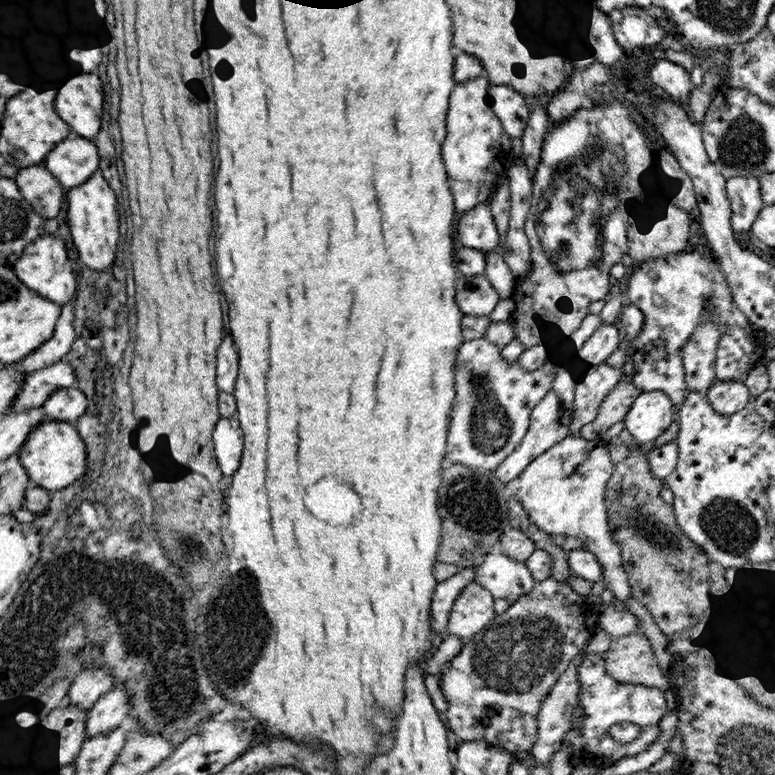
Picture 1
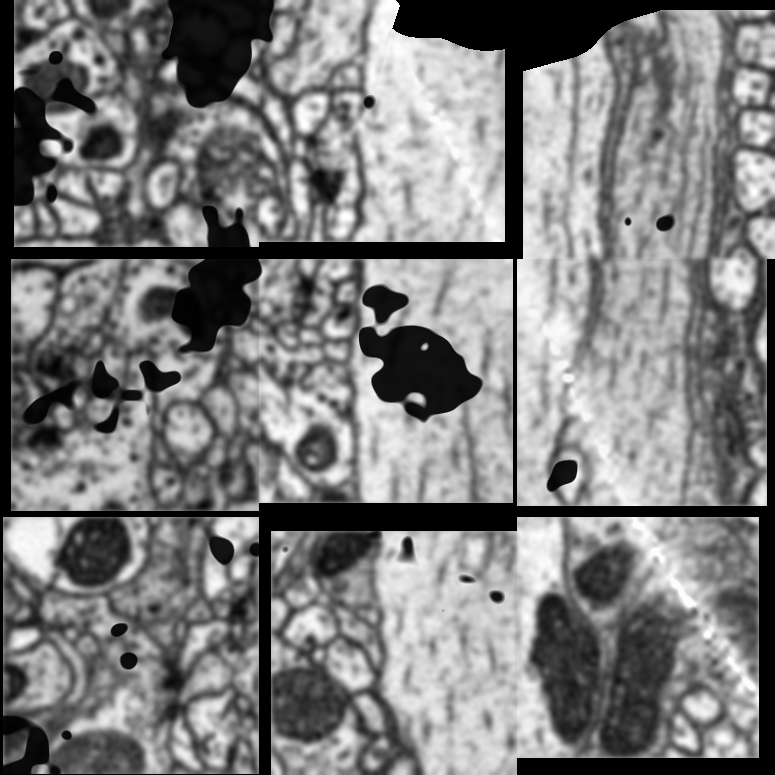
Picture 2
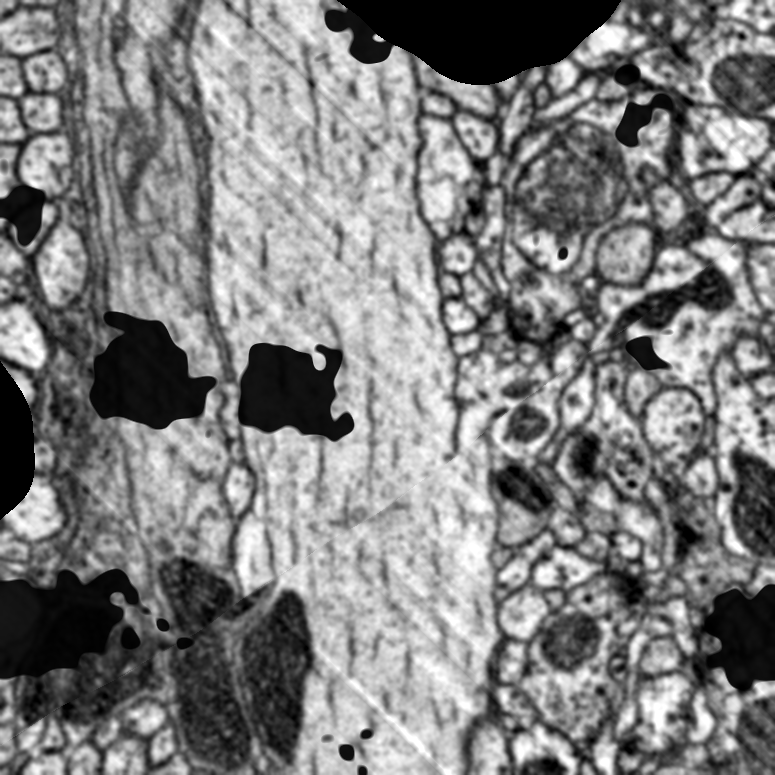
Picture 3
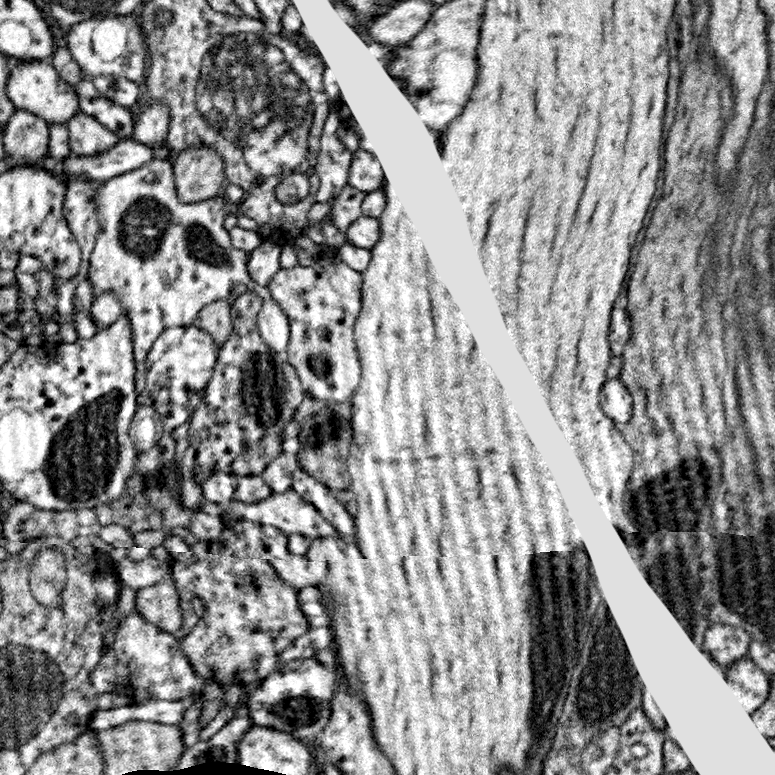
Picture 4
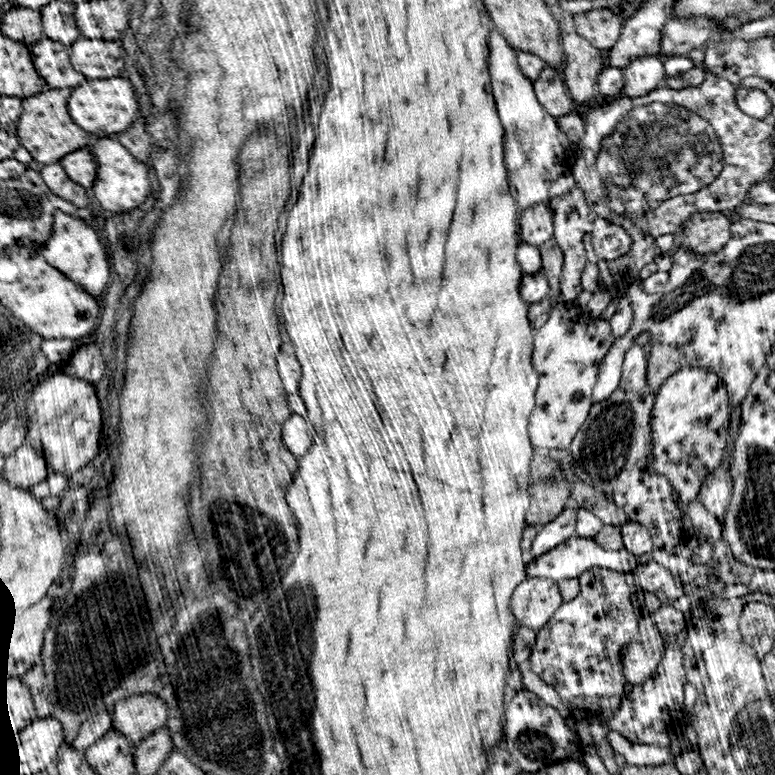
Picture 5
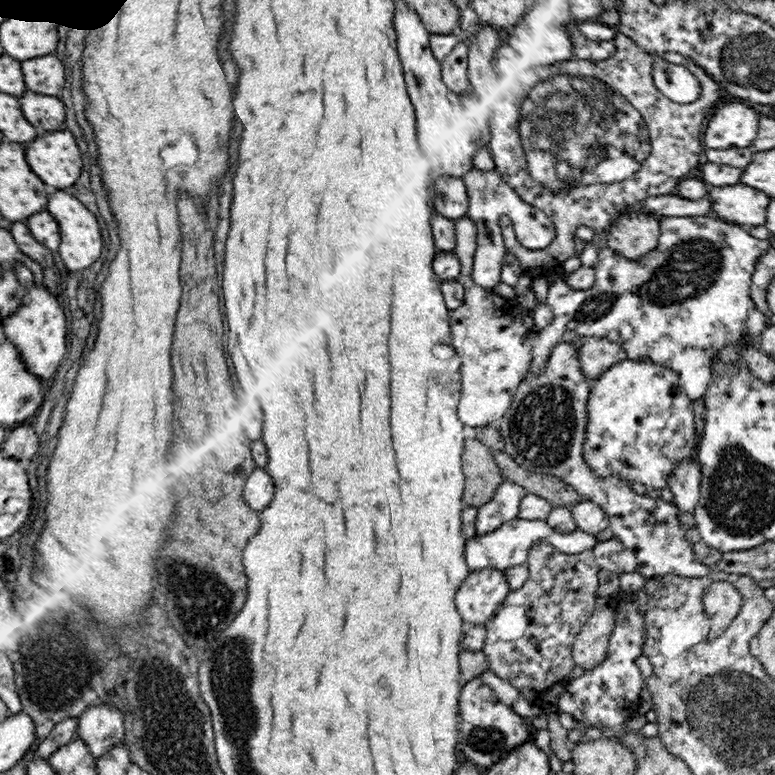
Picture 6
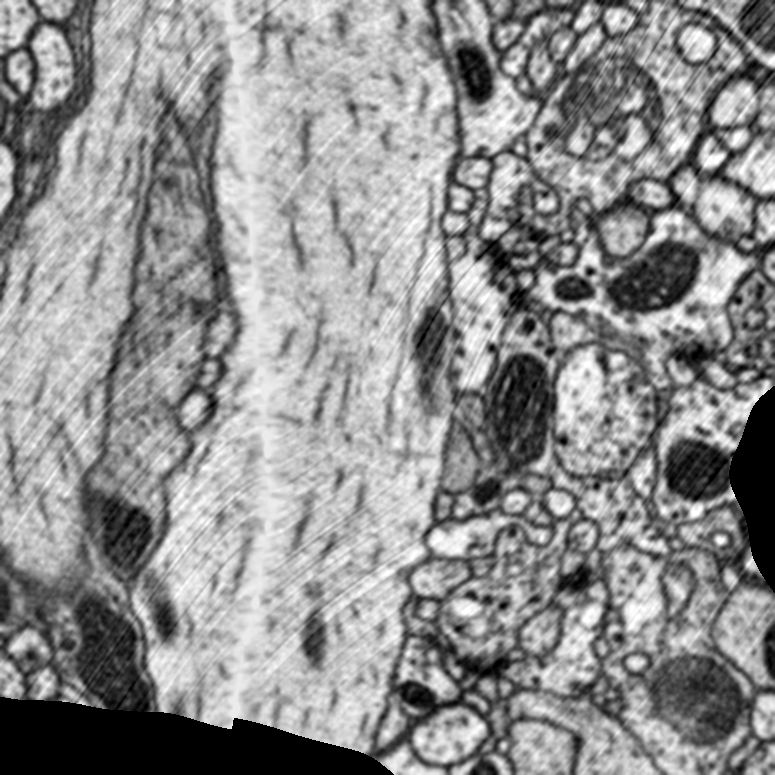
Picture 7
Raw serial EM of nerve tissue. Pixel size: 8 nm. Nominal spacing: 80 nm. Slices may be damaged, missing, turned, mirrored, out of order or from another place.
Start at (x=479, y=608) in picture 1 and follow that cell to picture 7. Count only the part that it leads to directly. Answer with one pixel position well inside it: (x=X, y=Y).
(x=434, y=581)

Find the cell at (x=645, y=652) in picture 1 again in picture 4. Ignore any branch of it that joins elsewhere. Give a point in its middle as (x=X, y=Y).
(x=157, y=603)

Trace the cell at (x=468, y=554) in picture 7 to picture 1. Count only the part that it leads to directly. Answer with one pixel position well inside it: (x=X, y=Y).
(x=510, y=580)

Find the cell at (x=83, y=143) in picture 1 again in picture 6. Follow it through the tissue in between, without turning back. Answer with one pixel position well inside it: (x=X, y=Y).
(x=46, y=228)

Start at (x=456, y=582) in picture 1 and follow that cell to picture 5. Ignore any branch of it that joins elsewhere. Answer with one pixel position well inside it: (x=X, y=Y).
(x=552, y=535)

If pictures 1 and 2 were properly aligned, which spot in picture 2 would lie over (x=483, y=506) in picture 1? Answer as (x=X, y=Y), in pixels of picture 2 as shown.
(x=337, y=548)

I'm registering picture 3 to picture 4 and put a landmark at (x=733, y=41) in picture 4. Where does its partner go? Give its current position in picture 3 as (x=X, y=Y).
(x=146, y=139)

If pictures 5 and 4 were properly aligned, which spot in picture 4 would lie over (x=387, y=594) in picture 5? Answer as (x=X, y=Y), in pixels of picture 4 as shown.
(x=462, y=572)

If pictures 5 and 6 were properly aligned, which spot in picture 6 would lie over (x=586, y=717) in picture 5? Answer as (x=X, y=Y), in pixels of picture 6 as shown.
(x=540, y=706)

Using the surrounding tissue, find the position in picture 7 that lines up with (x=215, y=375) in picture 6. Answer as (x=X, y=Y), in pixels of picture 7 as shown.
(x=193, y=264)

